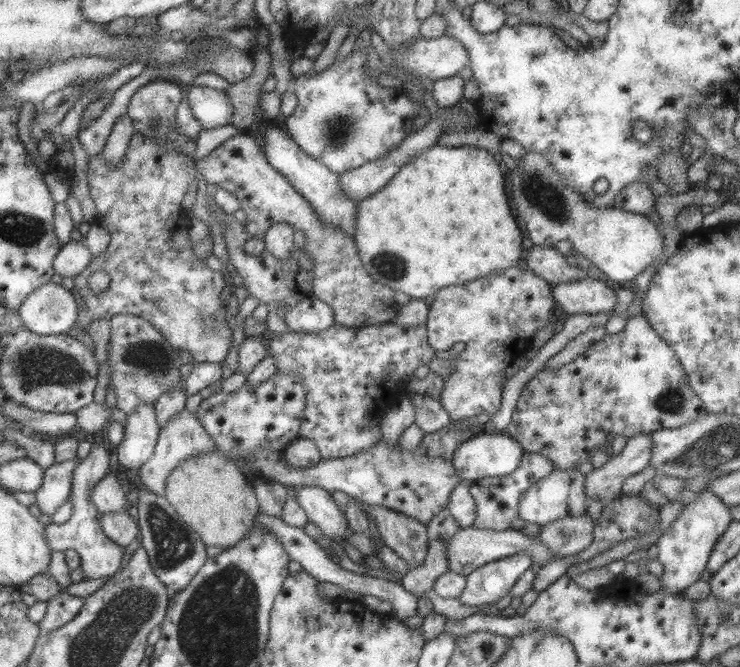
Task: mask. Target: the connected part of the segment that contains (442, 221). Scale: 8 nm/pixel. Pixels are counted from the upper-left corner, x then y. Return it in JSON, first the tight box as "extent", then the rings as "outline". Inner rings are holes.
{"extent":[352,143,521,299],"outline":[[[435,143],[428,149],[414,154],[406,163],[403,163],[397,172],[377,192],[370,194],[367,198],[356,201],[354,214],[354,231],[352,239],[356,245],[357,257],[364,271],[375,281],[391,290],[403,292],[410,299],[424,299],[432,296],[440,288],[451,285],[460,285],[461,282],[470,281],[491,271],[503,270],[519,262],[521,256],[521,232],[513,220],[513,214],[509,210],[509,202],[503,192],[503,169],[502,163],[493,159],[484,148],[474,146],[448,147]]]}

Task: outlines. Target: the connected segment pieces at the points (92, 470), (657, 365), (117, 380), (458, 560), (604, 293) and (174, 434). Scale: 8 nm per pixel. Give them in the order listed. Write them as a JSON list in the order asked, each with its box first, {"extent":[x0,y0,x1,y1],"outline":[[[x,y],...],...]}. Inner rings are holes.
[{"extent":[44,444,123,580],"outline":[[[93,444],[86,458],[75,465],[71,475],[71,490],[68,501],[71,505],[69,518],[63,524],[49,523],[44,525],[45,544],[51,551],[74,550],[80,558],[83,579],[97,580],[105,576],[112,576],[119,567],[123,548],[117,546],[109,537],[102,533],[100,522],[95,516],[96,509],[93,507],[91,493],[94,486],[107,473],[110,464],[108,449]]]},{"extent":[505,314,703,470],"outline":[[[639,314],[633,316],[633,318],[628,318],[621,332],[617,332],[612,336],[606,334],[603,339],[589,346],[585,353],[577,356],[573,361],[560,366],[555,371],[545,370],[535,374],[535,376],[523,386],[523,390],[521,390],[520,396],[514,406],[509,424],[505,428],[505,433],[511,438],[514,438],[516,440],[515,442],[518,442],[519,447],[521,447],[523,451],[545,456],[545,458],[555,466],[555,470],[565,470],[571,469],[581,463],[589,462],[595,450],[605,452],[606,448],[609,448],[609,445],[607,446],[605,441],[607,432],[613,432],[615,435],[623,435],[629,438],[640,432],[650,433],[652,430],[679,428],[680,426],[685,426],[693,422],[703,411],[702,402],[695,393],[689,389],[689,385],[687,385],[687,377],[685,377],[685,373],[681,365],[679,365],[677,357],[675,357],[675,352],[665,341],[661,341],[661,338],[657,337],[657,333],[649,327],[649,323],[647,323],[645,316]]]},{"extent":[107,314,185,414],"outline":[[[117,314],[109,319],[109,343],[107,344],[107,363],[109,363],[109,387],[115,393],[115,407],[121,412],[132,414],[140,404],[155,404],[161,395],[169,393],[171,387],[179,385],[179,389],[185,392],[184,384],[181,384],[179,366],[181,360],[177,349],[172,348],[148,321],[131,314]]]},{"extent":[444,525,563,577],"outline":[[[473,525],[461,527],[444,542],[444,547],[448,570],[463,575],[464,577],[484,564],[505,558],[506,556],[518,553],[519,551],[527,551],[534,562],[538,562],[540,566],[554,561],[555,559],[563,558],[563,556],[556,556],[556,554],[548,552],[548,548],[543,546],[538,541],[538,538],[528,537],[517,529],[496,531],[477,528]]]},{"extent":[549,277,615,315],"outline":[[[583,277],[549,285],[554,302],[561,307],[563,315],[595,315],[613,310],[615,286],[609,282]]]},{"extent":[136,408,219,496],"outline":[[[183,408],[177,414],[172,414],[172,417],[168,418],[167,424],[160,428],[153,455],[137,469],[138,478],[136,481],[141,487],[150,490],[151,493],[164,496],[165,483],[169,472],[177,465],[181,465],[181,462],[203,453],[218,454],[219,452],[217,446],[213,444],[213,439],[197,420],[196,415]]]}]

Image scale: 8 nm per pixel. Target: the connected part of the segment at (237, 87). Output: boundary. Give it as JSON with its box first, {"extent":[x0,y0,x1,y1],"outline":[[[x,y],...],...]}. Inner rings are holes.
{"extent":[224,48,272,132],"outline":[[[261,48],[252,53],[253,72],[245,80],[230,84],[224,91],[233,108],[228,124],[240,130],[239,132],[246,132],[249,124],[255,119],[261,85],[269,75],[272,75],[269,51]]]}

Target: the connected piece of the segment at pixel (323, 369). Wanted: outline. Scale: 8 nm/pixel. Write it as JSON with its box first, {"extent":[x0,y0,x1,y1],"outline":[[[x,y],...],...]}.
{"extent":[268,324,435,460],"outline":[[[331,324],[317,333],[285,332],[268,334],[268,355],[275,361],[277,373],[295,375],[305,389],[304,407],[298,436],[313,442],[323,460],[353,457],[369,451],[380,440],[380,423],[388,408],[396,405],[401,396],[408,392],[402,387],[403,381],[412,376],[417,366],[427,365],[435,351],[429,347],[426,338],[426,324],[415,328],[387,324],[373,327],[350,327]]]}

